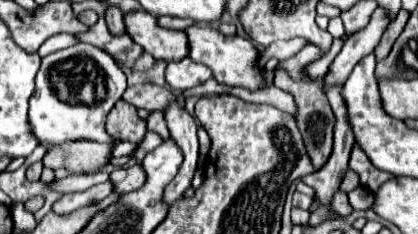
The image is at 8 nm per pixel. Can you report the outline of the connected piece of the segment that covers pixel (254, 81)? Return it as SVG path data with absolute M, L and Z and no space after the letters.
M189 26L185 30L187 38L189 38L189 58L193 62L201 62L207 68L211 68L213 78L221 84L229 84L229 86L243 86L249 90L259 90L265 86L265 78L263 78L263 70L259 72L257 68L257 50L253 48L253 44L247 38L241 36L225 36L215 28L209 26Z

